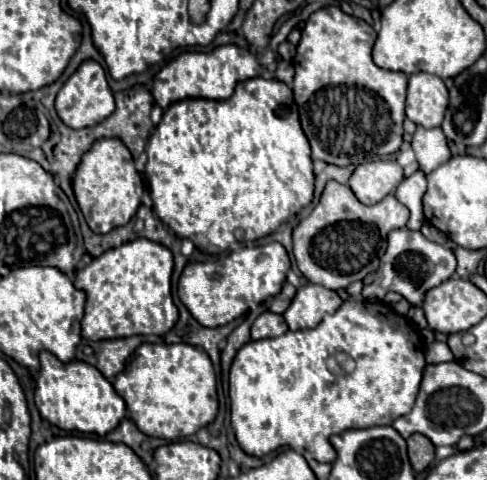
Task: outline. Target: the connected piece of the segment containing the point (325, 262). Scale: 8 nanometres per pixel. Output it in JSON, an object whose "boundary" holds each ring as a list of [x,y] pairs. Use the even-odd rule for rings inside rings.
{"boundary":[[[328,181],[314,211],[294,227],[292,239],[298,269],[310,283],[328,289],[344,289],[354,281],[362,281],[368,273],[376,273],[388,231],[404,227],[408,215],[408,209],[394,195],[386,195],[376,205],[364,205],[348,185]]]}

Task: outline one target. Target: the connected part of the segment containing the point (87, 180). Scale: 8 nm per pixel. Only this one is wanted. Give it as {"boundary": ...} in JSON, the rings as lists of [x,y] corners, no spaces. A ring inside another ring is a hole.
{"boundary":[[[100,139],[82,157],[74,173],[74,195],[78,207],[94,233],[110,233],[116,227],[126,225],[138,211],[144,193],[144,183],[134,167],[134,159],[128,147],[120,139]]]}

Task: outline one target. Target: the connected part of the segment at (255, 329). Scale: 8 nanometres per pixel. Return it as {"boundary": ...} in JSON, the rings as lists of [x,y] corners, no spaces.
{"boundary":[[[262,313],[254,325],[252,325],[252,339],[266,339],[266,337],[278,337],[288,331],[288,325],[282,315],[276,313]]]}

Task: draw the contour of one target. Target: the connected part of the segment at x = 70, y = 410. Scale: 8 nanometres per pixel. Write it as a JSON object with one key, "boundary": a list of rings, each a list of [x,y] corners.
{"boundary":[[[48,351],[40,353],[40,377],[36,381],[34,399],[40,415],[52,425],[64,431],[78,431],[98,437],[116,429],[126,415],[124,399],[96,367],[82,361],[62,363]]]}

